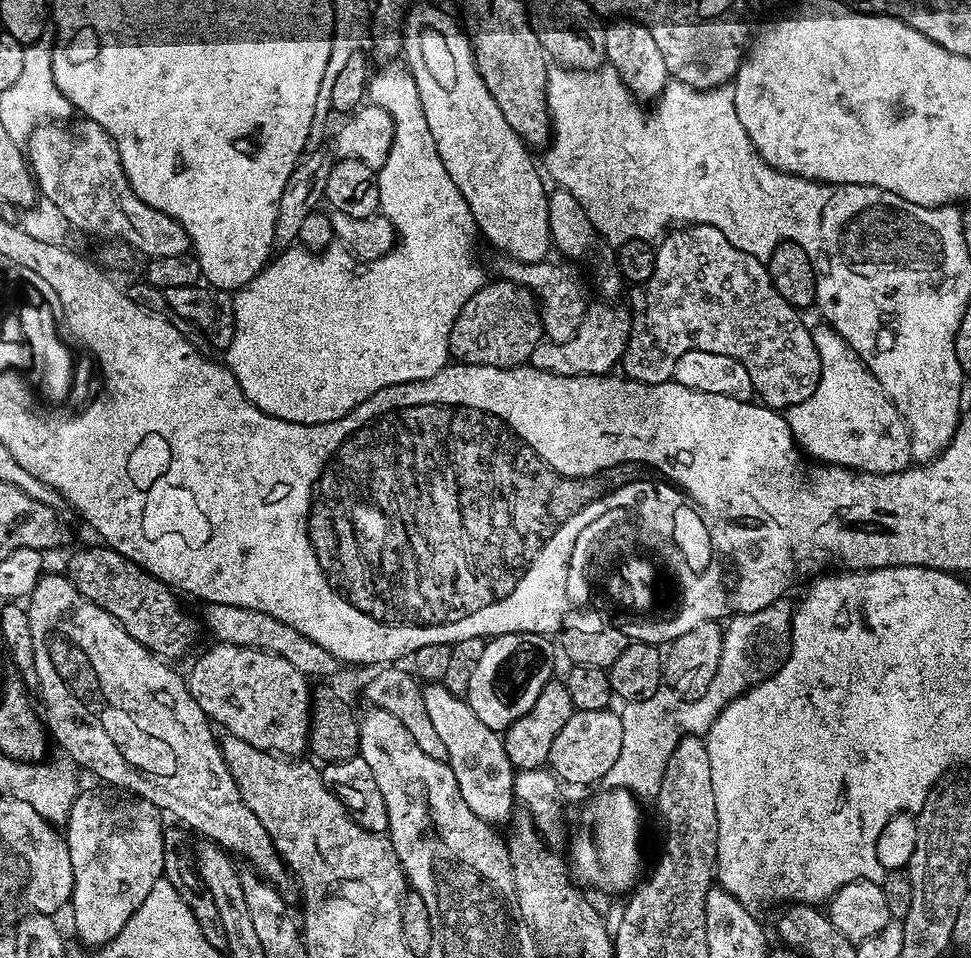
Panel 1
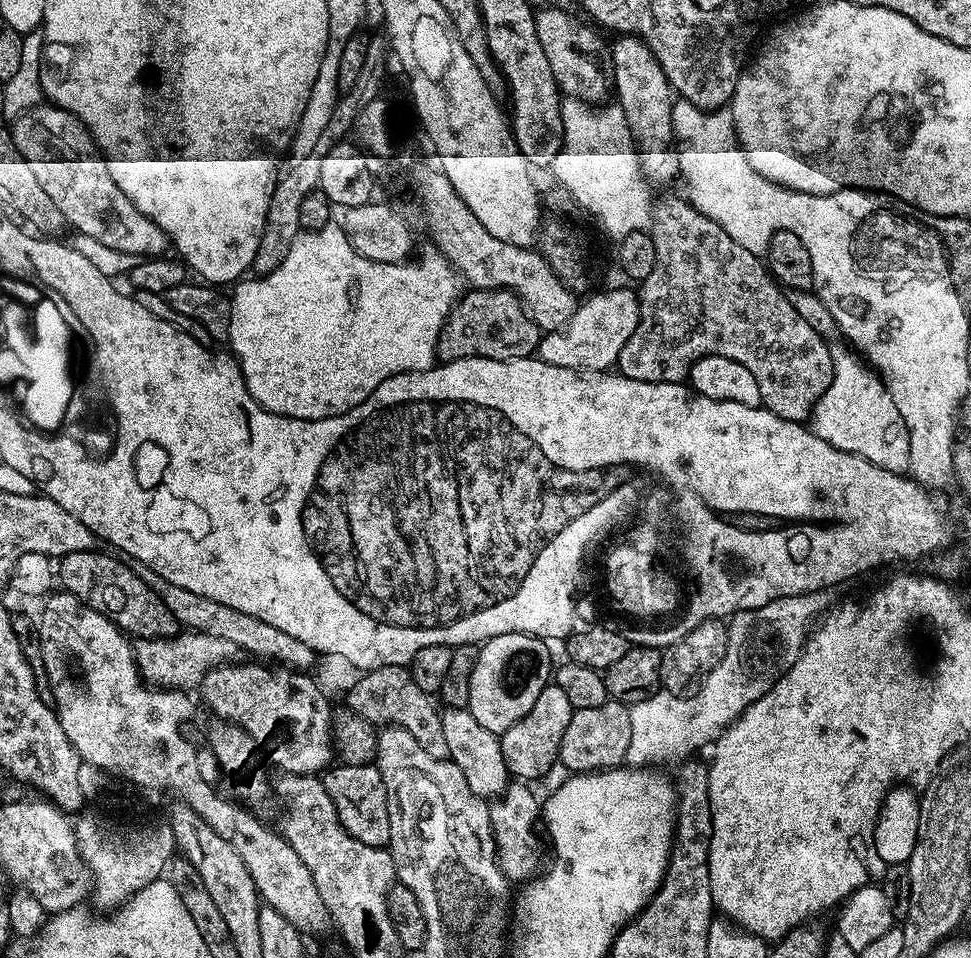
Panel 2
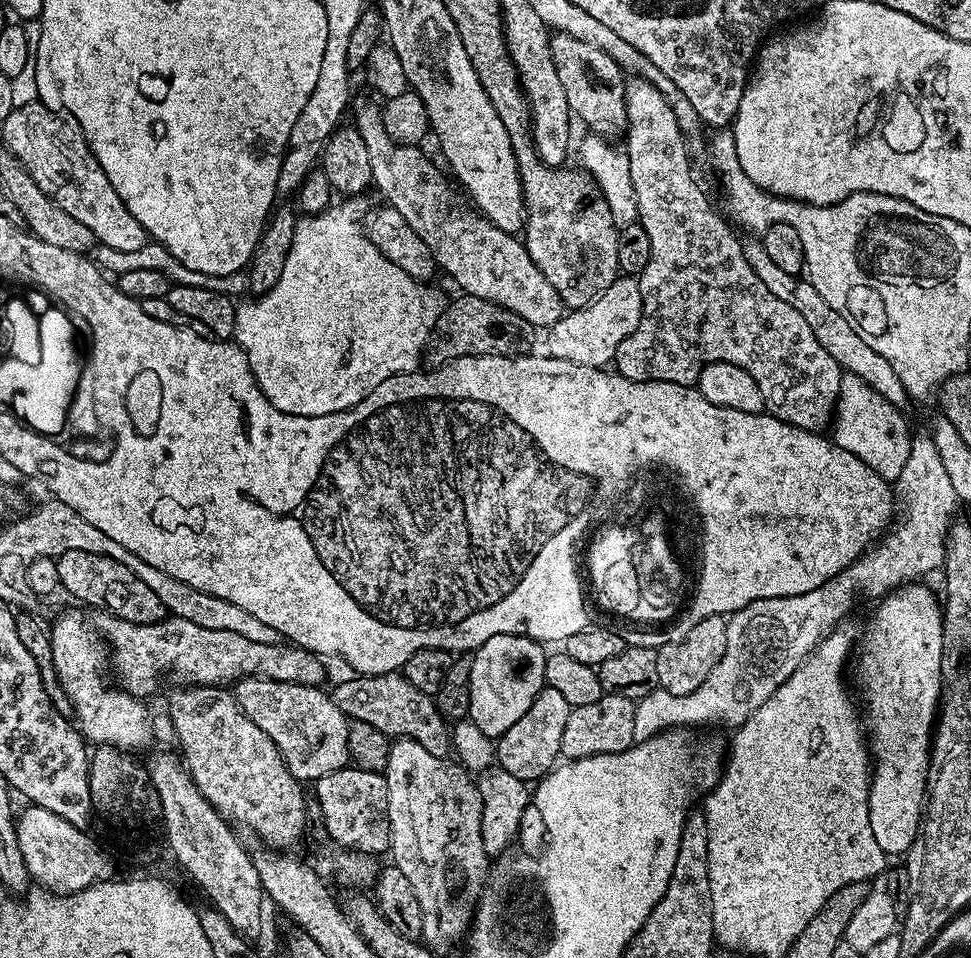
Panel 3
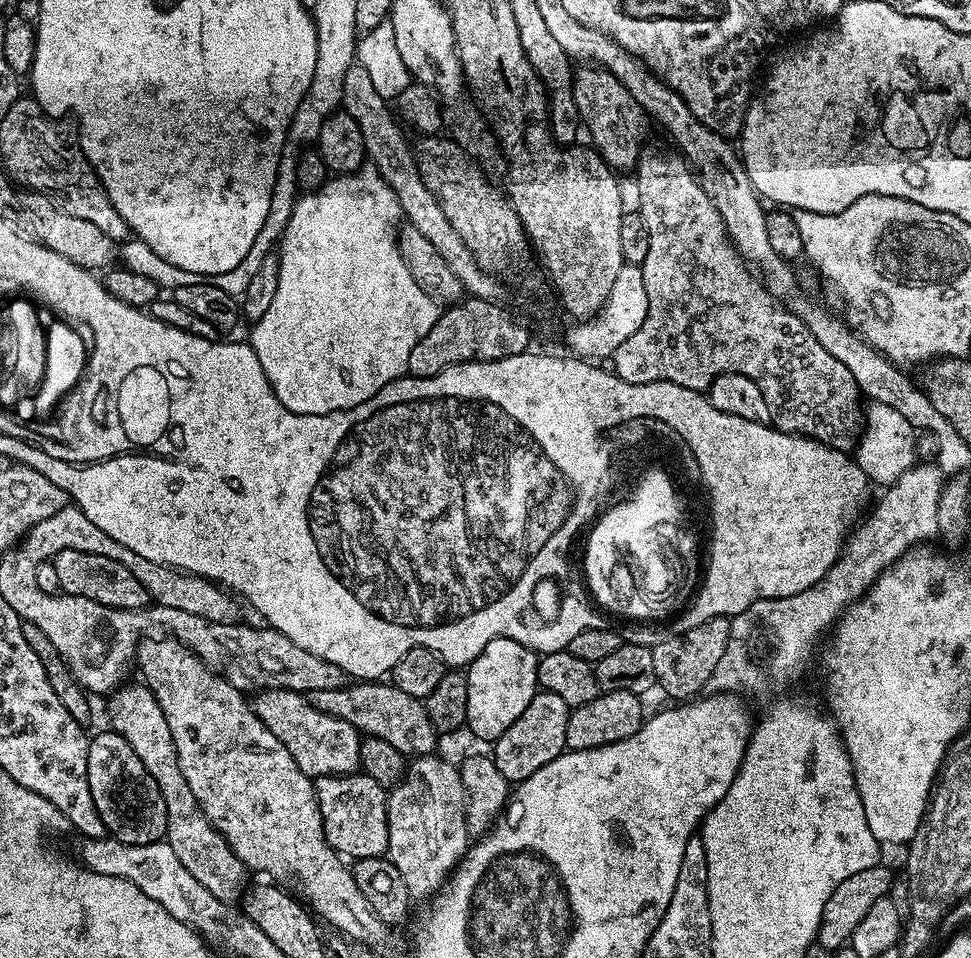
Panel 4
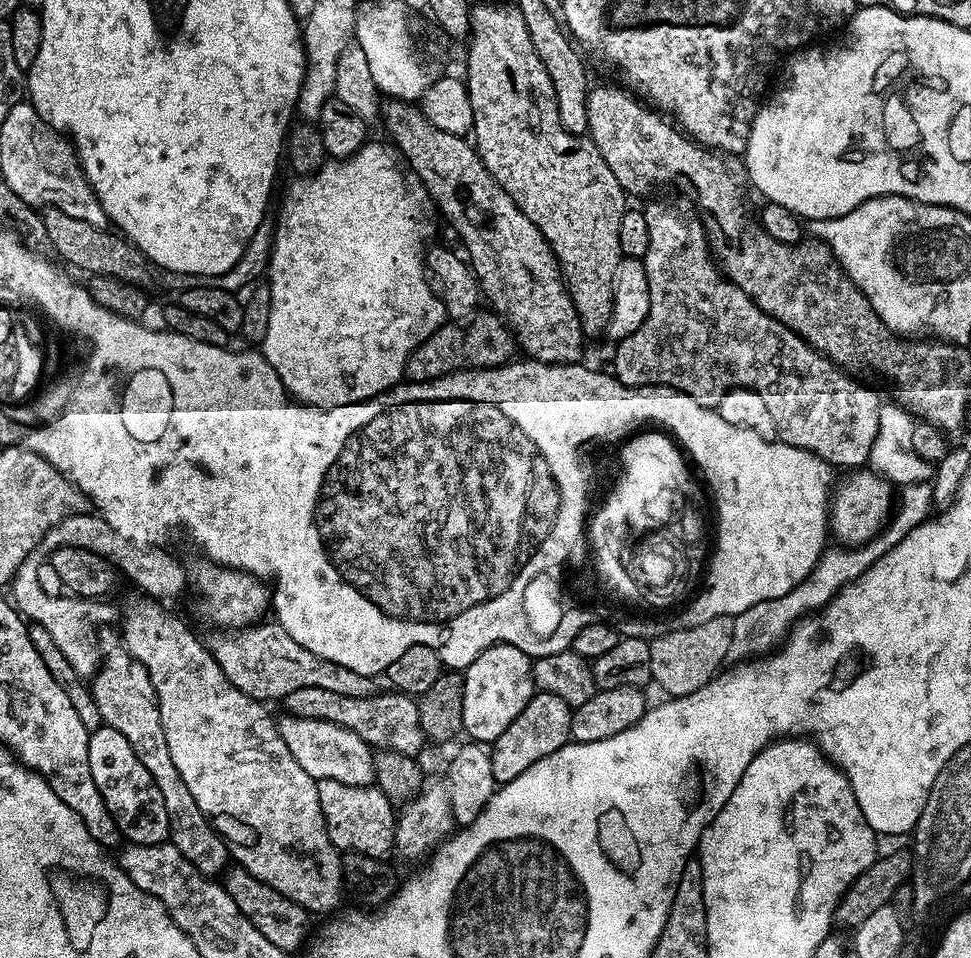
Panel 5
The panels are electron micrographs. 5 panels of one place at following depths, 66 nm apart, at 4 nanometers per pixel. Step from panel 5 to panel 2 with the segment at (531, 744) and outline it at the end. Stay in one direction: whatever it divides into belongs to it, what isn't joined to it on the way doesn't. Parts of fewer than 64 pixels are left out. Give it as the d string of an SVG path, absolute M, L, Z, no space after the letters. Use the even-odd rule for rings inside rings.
M550 682L538 694L534 706L514 726L510 726L505 732L499 733L502 746L502 758L506 758L509 777L520 782L533 782L539 776L544 776L552 767L557 767L562 746L562 734L566 734L566 726L570 726L570 718L573 714L570 698L562 691L562 686Z

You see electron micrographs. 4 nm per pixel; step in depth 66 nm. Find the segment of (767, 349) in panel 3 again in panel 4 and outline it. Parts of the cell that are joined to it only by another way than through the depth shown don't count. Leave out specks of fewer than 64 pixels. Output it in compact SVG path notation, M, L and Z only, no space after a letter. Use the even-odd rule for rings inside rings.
M656 152L653 156L647 156L645 155L639 161L634 175L636 175L636 192L640 195L638 211L642 222L646 222L646 230L650 230L650 251L646 254L646 262L640 265L642 278L646 278L648 309L646 310L646 322L642 322L642 326L638 326L638 334L630 334L630 338L626 338L626 342L622 342L622 346L618 346L616 353L610 357L611 363L616 363L614 365L616 375L631 384L649 384L650 382L666 382L669 380L678 386L686 386L690 390L704 394L722 374L742 374L755 382L758 390L762 390L762 398L766 398L766 406L770 406L771 427L795 436L808 436L810 439L822 442L831 448L851 449L857 443L862 431L862 404L860 408L862 395L856 387L854 376L850 374L846 366L826 352L825 347L814 338L813 334L810 334L810 330L803 324L802 318L790 312L780 300L767 291L755 275L752 277L748 273L750 271L749 267L728 238L723 218L719 216L718 210L707 198L706 191L702 190L700 181L694 175L689 162L680 154L667 156L664 152Z

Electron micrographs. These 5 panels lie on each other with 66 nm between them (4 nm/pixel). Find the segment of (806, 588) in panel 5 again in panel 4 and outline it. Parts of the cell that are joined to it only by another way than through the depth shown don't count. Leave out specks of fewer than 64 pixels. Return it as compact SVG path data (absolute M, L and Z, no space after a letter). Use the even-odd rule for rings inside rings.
M937 463L913 464L902 478L887 485L884 501L872 513L867 513L868 521L866 516L849 535L834 566L830 566L810 590L786 598L759 600L746 606L742 614L733 615L726 654L722 654L718 666L714 666L711 691L747 697L755 692L772 692L779 684L786 683L811 650L812 643L824 631L827 633L895 560L901 560L907 552L937 535L938 498L942 498L945 483L946 475Z

